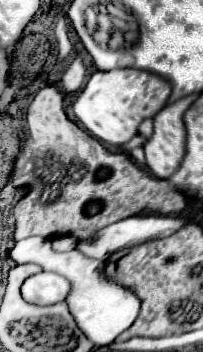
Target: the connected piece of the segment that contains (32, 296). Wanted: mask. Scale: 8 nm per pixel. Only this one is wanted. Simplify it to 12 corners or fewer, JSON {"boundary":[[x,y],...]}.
{"boundary":[[56,272],[24,280],[22,298],[50,306],[66,300],[70,284]]}

